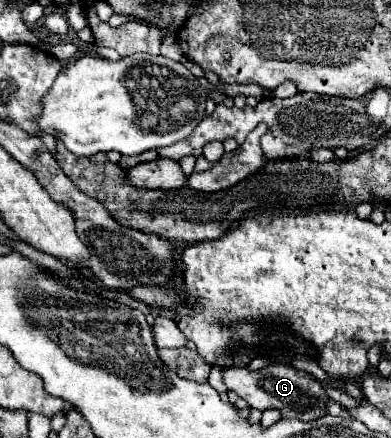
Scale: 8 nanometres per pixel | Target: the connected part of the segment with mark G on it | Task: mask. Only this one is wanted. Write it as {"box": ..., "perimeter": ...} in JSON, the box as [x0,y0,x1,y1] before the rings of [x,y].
{"box":[224,363,328,421],"perimeter":[[[270,363],[262,371],[248,371],[246,367],[228,367],[224,371],[224,383],[228,389],[236,391],[250,407],[258,411],[276,409],[286,419],[314,421],[320,417],[320,411],[326,411],[328,393],[310,373],[292,367],[290,363]]]}

